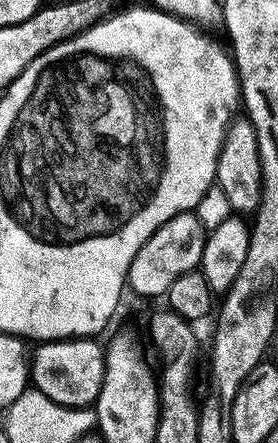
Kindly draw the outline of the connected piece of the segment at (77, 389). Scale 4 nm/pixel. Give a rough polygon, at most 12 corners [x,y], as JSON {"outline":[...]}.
{"outline":[[93,338],[38,343],[32,387],[88,409],[105,380]]}

